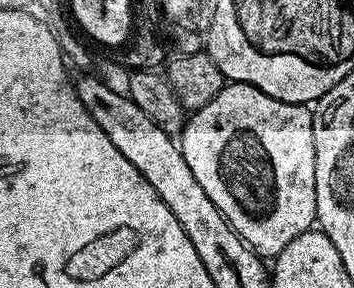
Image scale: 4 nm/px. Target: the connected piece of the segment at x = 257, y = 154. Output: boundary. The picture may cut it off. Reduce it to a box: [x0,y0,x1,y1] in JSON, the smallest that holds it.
[178,83,316,258]

